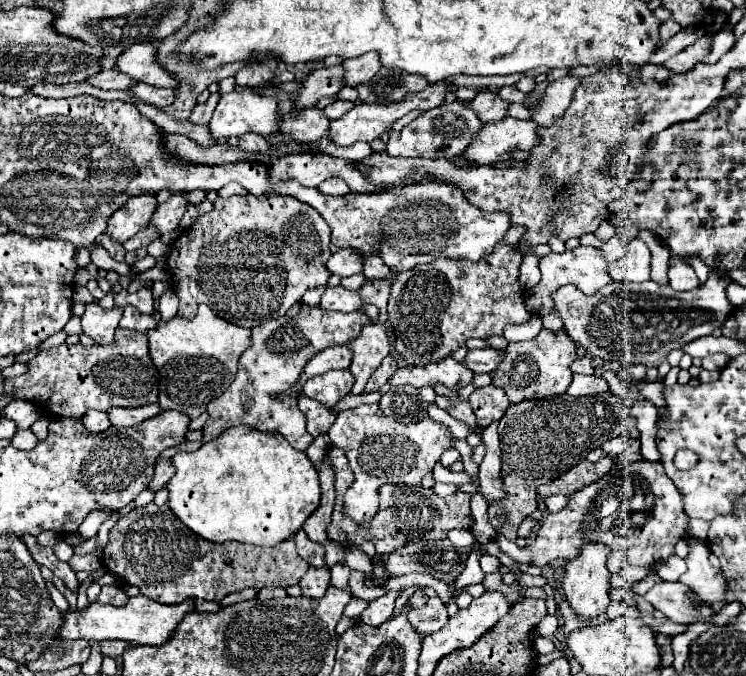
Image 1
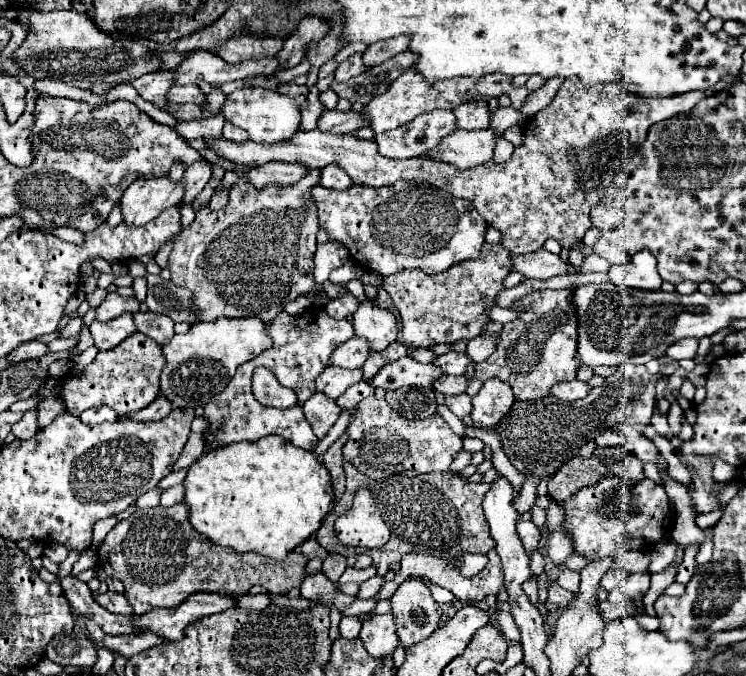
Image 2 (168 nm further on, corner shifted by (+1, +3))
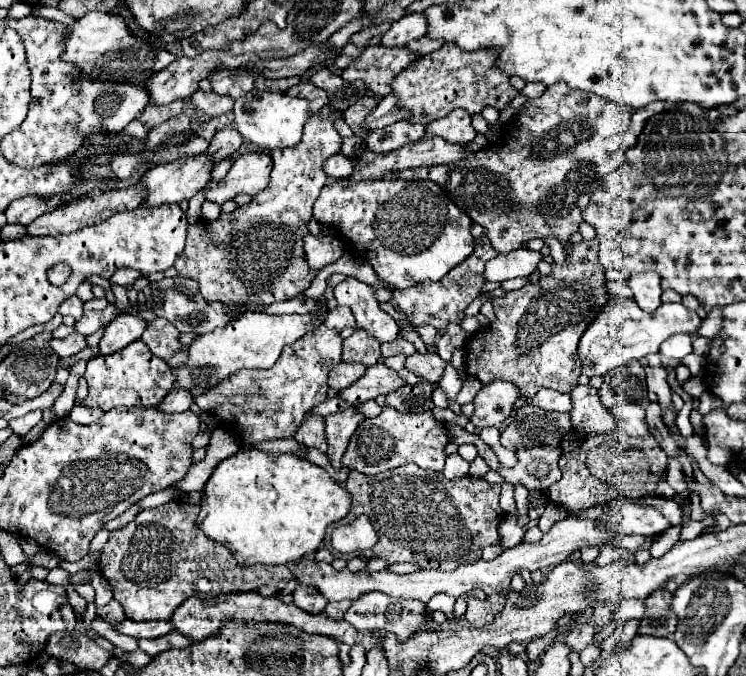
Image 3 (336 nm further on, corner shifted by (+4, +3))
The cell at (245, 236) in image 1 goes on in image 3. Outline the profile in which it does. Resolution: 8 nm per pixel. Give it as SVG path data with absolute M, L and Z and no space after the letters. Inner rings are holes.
M310 115L304 125L304 137L296 147L274 149L274 169L270 175L270 185L260 195L252 197L248 205L242 205L232 213L222 213L216 221L198 219L198 223L192 223L188 227L186 247L178 257L178 263L174 263L178 275L196 279L206 303L218 301L226 305L228 311L234 311L238 307L244 311L264 311L264 307L276 301L292 299L304 293L316 275L310 271L304 255L304 237L308 235L306 223L312 221L312 205L326 183L322 163L332 153L340 151L340 143L342 137L332 127L332 115L328 115L326 119Z

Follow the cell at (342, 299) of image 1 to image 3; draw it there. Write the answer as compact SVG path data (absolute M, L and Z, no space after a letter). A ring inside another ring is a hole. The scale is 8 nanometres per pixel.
M340 305L328 311L328 315L326 315L326 319L324 319L324 325L326 325L328 329L336 329L336 331L340 331L340 329L344 329L344 327L356 327L352 311L350 311L348 307L340 307Z

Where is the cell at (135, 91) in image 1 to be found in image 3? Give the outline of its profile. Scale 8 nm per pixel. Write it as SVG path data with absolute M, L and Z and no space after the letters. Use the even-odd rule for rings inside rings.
M200 89L190 95L190 101L198 111L202 111L208 117L224 115L224 113L232 111L232 105L234 105L234 101L230 97L220 97L220 95L214 95L212 91L204 93Z

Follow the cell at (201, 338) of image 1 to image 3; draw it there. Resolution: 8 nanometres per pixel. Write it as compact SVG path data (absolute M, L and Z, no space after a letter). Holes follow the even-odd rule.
M248 311L230 321L226 327L198 335L192 343L188 343L188 361L172 369L176 385L190 391L192 397L198 397L240 369L268 369L278 361L284 345L300 339L306 331L312 331L320 323L322 321L314 315L266 315Z

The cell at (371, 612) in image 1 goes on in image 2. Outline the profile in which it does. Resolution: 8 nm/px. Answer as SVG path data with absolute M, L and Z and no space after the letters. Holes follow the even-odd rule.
M391 613L373 615L369 621L363 623L359 637L371 657L375 657L375 659L391 657L397 647L397 633L395 633L395 625L393 625L393 615Z

